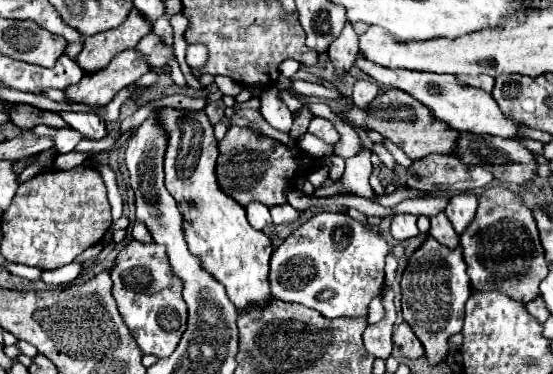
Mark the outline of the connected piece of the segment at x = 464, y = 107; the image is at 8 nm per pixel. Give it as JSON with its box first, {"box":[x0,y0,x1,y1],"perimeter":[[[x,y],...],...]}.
{"box":[356,55,524,139],"perimeter":[[[358,55],[356,67],[360,67],[370,77],[374,77],[378,81],[378,85],[386,85],[386,87],[406,91],[408,95],[412,95],[414,99],[424,103],[436,115],[436,119],[448,123],[452,129],[456,129],[460,133],[494,135],[494,137],[502,137],[502,139],[524,139],[524,133],[522,133],[524,123],[504,115],[490,93],[486,93],[482,89],[476,89],[476,87],[468,87],[468,85],[460,83],[454,75],[436,75],[436,73],[404,71],[404,69],[392,71],[392,69],[376,67],[374,63],[368,63],[364,59],[364,55]]]}

